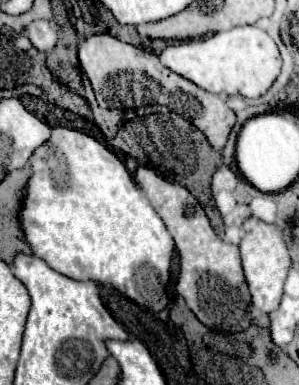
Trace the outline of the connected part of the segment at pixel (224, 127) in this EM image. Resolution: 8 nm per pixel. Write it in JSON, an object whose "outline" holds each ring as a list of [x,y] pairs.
{"outline":[[[96,34],[80,44],[78,58],[82,70],[86,72],[94,88],[100,108],[130,110],[130,108],[140,108],[140,106],[148,106],[150,102],[156,102],[168,106],[170,112],[182,116],[184,120],[192,122],[198,130],[202,130],[214,150],[222,150],[226,146],[228,134],[236,124],[236,114],[228,108],[226,100],[174,74],[160,62],[160,58],[154,52],[146,52],[144,48],[136,48],[126,42],[120,42],[110,34]]]}

